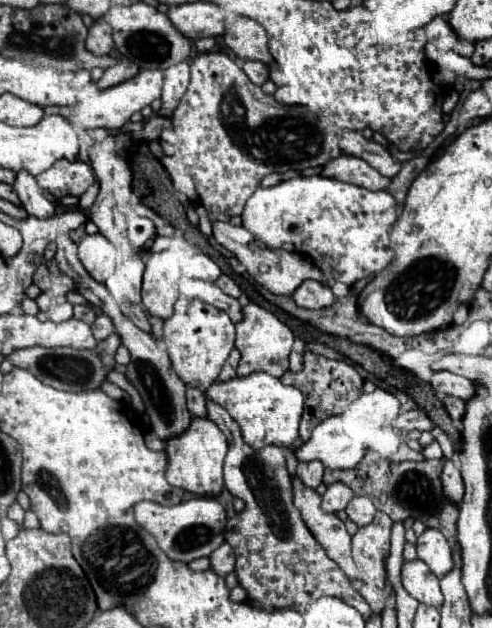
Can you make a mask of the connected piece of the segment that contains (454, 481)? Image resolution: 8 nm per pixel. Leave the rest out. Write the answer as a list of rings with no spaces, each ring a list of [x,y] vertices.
[[[448,460],[444,464],[444,470],[442,470],[442,492],[444,496],[452,502],[452,504],[458,504],[464,496],[464,486],[462,486],[462,478],[460,478],[460,470]]]

